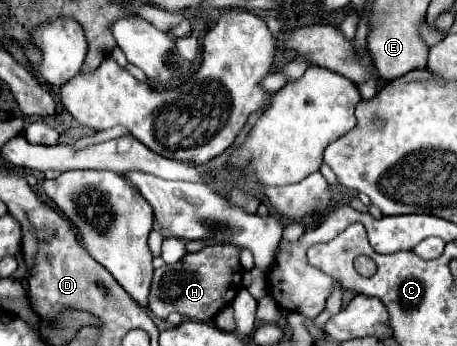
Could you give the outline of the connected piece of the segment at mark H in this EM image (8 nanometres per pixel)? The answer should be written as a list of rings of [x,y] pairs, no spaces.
[[[215,244],[205,246],[199,252],[185,254],[177,264],[165,264],[155,270],[151,292],[149,292],[149,310],[165,320],[171,312],[179,312],[191,320],[209,322],[213,316],[229,306],[241,288],[243,268],[239,264],[239,248],[233,244]]]

